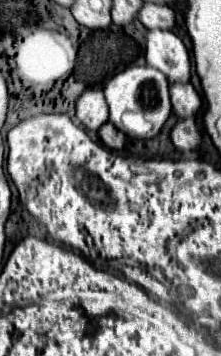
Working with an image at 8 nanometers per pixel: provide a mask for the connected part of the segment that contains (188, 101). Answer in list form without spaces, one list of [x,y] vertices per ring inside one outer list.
[[[190,82],[182,84],[182,86],[170,84],[170,98],[172,98],[174,114],[178,118],[192,118],[192,116],[198,114],[200,106],[202,106],[200,96],[198,96],[198,92],[194,90],[194,86]]]

